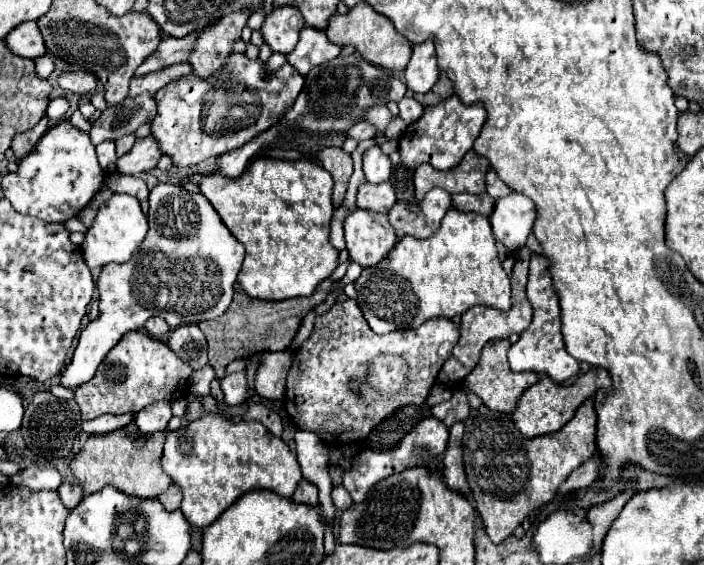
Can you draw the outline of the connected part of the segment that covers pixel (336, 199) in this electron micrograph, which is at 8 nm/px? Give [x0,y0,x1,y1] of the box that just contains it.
[316,148,352,208]

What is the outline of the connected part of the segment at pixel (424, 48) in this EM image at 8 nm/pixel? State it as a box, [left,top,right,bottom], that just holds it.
[404,40,440,93]

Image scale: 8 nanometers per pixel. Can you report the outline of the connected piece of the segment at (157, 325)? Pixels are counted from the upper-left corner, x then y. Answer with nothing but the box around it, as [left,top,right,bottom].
[146,316,170,338]

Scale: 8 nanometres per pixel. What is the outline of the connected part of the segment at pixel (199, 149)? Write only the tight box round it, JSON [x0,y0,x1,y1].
[152,52,304,166]

